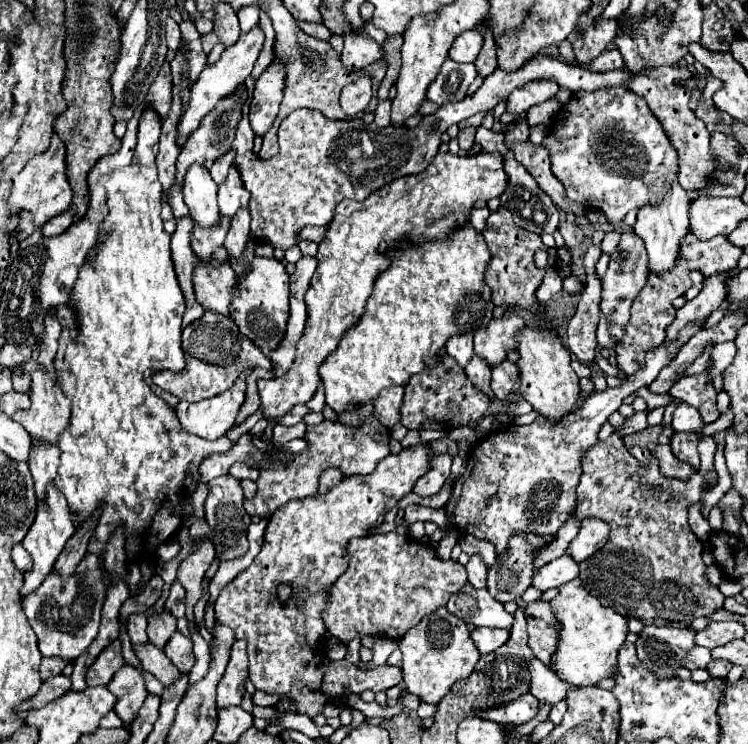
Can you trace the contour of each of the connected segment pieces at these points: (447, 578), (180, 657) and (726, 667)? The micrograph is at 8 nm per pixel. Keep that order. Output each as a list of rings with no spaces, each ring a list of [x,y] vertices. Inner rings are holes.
[[[398,532],[352,538],[348,542],[348,568],[328,588],[324,626],[340,642],[360,636],[400,640],[424,616],[446,606],[448,598],[466,584],[466,568],[454,560],[440,560],[434,548]]]
[[[178,630],[172,634],[168,644],[164,646],[166,656],[174,662],[174,666],[180,672],[188,672],[194,666],[194,654],[192,654],[192,640]]]
[[[712,660],[712,662],[706,666],[706,670],[710,672],[710,676],[712,676],[712,678],[720,678],[720,680],[724,680],[724,678],[728,676],[730,668],[732,668],[732,664],[730,664],[728,660]]]

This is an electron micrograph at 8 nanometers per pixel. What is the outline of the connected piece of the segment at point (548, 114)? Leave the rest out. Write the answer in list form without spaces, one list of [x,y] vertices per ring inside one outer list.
[[[556,98],[552,100],[546,100],[544,104],[536,104],[532,106],[526,116],[528,116],[528,124],[534,126],[534,124],[550,124],[556,116],[556,112],[560,110],[560,102]]]

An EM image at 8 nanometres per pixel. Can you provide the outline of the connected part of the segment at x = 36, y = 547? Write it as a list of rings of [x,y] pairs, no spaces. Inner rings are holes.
[[[48,484],[48,492],[44,496],[44,500],[38,506],[38,514],[36,520],[30,528],[30,532],[26,534],[26,538],[22,540],[24,550],[32,556],[32,570],[24,574],[24,586],[22,586],[22,594],[34,592],[42,580],[46,578],[46,574],[52,570],[52,564],[56,562],[56,556],[62,552],[64,544],[68,542],[68,538],[72,536],[72,532],[76,530],[74,524],[74,514],[68,508],[68,502],[64,500],[64,496],[60,496],[60,492],[56,492],[54,484]]]

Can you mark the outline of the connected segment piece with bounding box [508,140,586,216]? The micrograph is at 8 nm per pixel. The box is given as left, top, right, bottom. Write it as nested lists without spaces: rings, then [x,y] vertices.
[[[530,140],[528,142],[514,142],[512,146],[508,144],[508,148],[514,152],[516,160],[534,176],[534,180],[538,182],[538,186],[552,198],[552,202],[564,210],[564,212],[572,212],[576,216],[584,214],[584,206],[576,204],[572,200],[566,198],[564,186],[560,184],[560,180],[556,180],[556,176],[550,170],[550,152],[544,146],[534,146]]]

